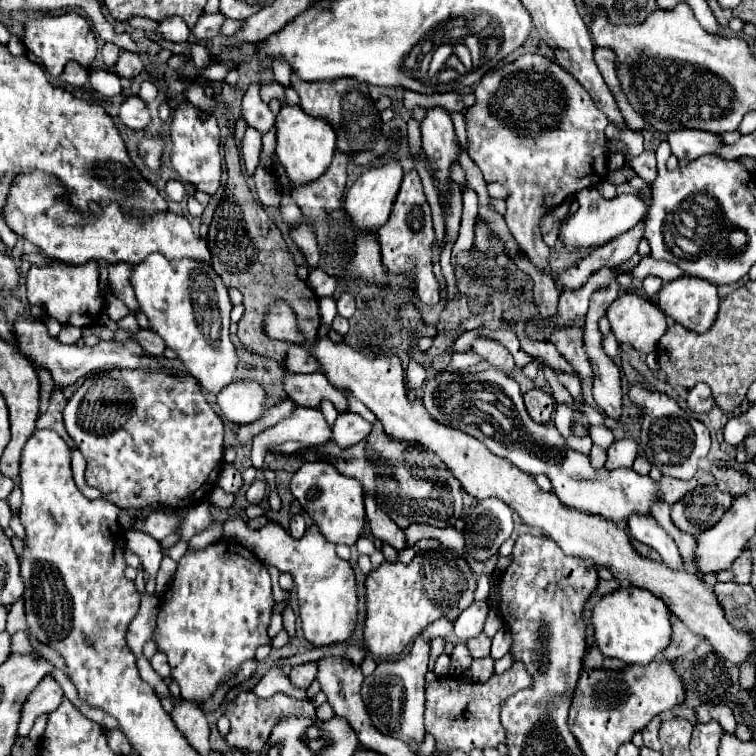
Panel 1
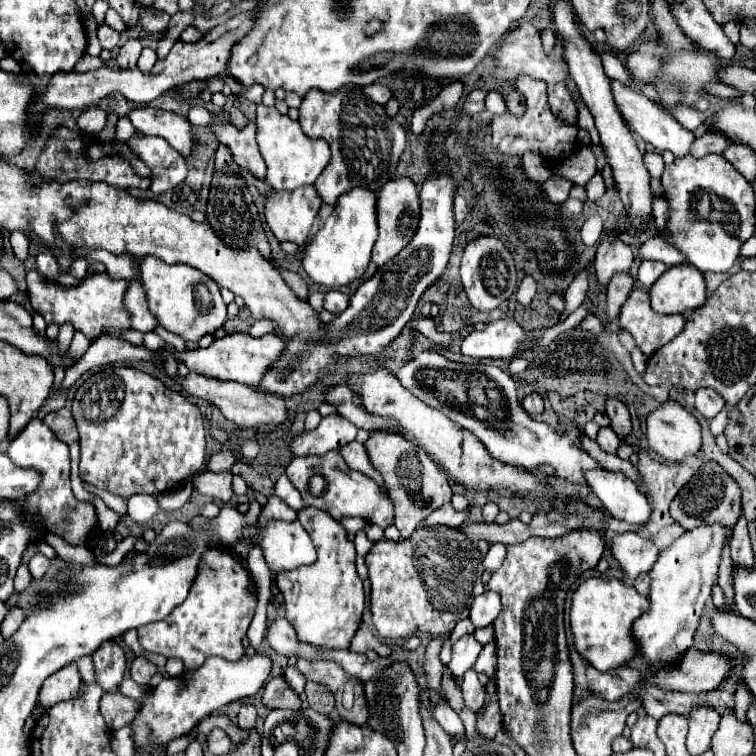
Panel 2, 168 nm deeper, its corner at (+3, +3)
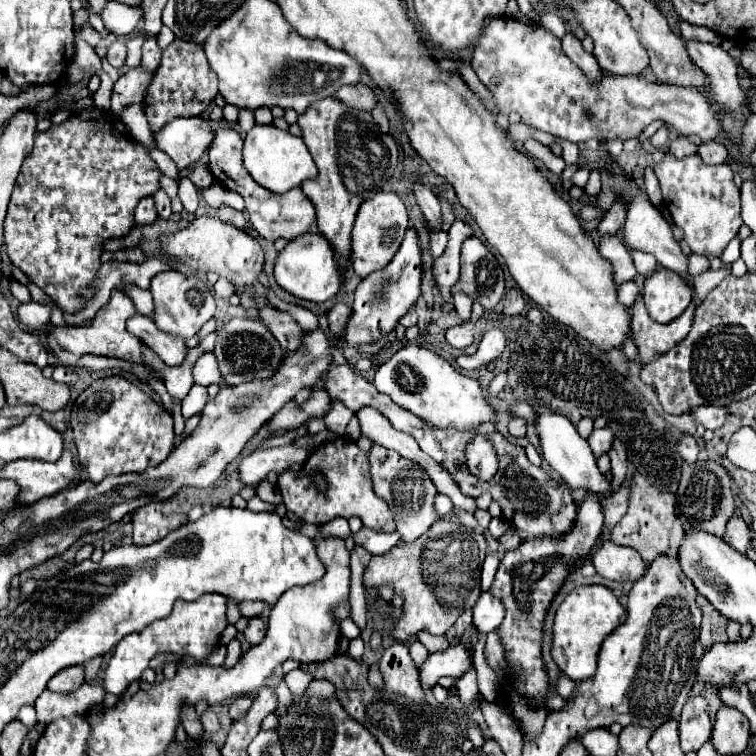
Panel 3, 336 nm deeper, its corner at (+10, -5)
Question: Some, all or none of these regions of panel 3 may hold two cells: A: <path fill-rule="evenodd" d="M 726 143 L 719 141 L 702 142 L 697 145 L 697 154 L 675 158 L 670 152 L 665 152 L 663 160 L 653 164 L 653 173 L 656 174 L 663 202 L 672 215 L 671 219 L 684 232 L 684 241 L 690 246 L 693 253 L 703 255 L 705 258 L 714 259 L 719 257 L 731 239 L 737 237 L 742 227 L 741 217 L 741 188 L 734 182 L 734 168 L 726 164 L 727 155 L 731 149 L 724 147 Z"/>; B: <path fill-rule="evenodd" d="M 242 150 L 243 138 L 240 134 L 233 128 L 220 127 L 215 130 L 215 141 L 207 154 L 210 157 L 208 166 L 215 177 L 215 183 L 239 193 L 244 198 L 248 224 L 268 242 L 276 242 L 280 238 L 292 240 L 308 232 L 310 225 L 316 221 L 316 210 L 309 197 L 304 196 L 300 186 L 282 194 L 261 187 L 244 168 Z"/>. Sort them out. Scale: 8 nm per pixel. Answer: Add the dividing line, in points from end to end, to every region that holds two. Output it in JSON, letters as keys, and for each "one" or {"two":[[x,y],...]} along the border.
{"A":{"two":[[697,153],[707,164],[725,162]]},"B":"one"}

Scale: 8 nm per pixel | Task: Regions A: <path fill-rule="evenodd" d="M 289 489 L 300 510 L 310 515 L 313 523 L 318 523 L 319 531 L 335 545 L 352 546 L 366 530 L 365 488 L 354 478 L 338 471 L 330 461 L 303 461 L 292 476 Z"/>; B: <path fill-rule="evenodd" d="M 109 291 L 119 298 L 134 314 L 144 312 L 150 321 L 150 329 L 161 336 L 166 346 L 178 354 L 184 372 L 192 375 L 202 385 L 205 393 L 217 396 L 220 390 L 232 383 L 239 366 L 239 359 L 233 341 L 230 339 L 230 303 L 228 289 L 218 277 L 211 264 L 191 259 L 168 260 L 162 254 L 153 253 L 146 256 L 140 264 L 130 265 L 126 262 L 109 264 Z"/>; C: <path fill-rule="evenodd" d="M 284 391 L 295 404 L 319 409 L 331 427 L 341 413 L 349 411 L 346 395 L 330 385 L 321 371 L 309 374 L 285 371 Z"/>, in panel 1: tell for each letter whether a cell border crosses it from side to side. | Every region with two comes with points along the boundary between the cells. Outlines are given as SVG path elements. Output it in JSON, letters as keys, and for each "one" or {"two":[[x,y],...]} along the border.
{"A":"one","B":{"two":[[134,265],[130,273],[130,285],[133,288],[134,297],[140,310]]},"C":{"two":[[319,408],[318,406],[324,400],[328,400],[340,413]]}}

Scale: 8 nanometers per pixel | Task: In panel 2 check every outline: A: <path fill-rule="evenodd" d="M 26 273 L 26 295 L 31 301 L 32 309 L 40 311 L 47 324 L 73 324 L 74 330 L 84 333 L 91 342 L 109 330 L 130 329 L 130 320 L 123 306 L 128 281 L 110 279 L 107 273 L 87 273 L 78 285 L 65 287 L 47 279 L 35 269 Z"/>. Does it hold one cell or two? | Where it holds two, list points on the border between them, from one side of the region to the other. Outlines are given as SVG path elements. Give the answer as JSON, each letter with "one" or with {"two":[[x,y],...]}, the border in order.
{"A":"one"}

